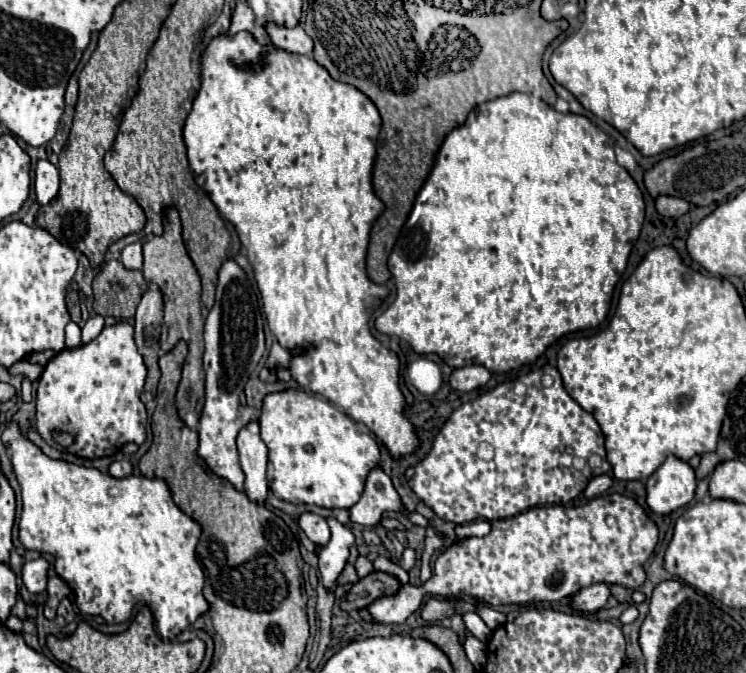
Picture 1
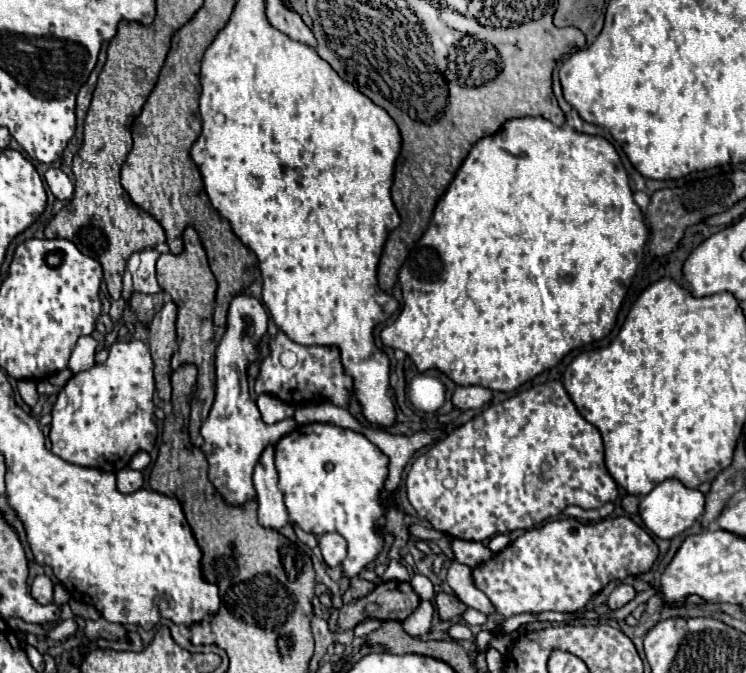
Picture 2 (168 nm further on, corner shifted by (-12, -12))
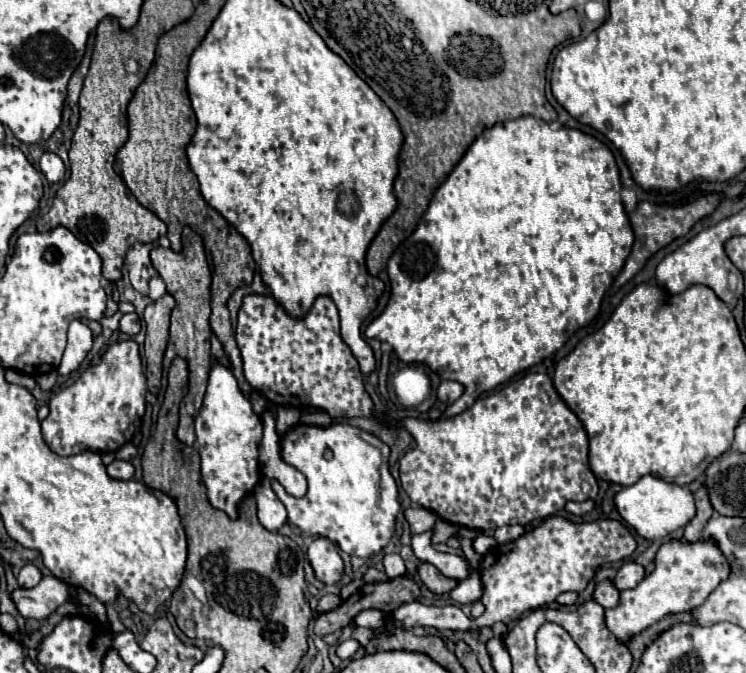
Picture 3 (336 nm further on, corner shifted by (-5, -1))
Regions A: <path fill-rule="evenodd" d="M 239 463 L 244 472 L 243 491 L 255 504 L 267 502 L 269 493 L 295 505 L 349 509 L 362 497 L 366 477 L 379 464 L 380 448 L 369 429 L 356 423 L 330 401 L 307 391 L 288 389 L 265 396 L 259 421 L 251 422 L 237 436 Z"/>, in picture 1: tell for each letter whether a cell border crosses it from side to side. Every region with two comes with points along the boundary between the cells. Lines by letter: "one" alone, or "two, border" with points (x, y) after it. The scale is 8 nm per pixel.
A: two, border (259, 421), (259, 434), (267, 448), (266, 481), (270, 492)

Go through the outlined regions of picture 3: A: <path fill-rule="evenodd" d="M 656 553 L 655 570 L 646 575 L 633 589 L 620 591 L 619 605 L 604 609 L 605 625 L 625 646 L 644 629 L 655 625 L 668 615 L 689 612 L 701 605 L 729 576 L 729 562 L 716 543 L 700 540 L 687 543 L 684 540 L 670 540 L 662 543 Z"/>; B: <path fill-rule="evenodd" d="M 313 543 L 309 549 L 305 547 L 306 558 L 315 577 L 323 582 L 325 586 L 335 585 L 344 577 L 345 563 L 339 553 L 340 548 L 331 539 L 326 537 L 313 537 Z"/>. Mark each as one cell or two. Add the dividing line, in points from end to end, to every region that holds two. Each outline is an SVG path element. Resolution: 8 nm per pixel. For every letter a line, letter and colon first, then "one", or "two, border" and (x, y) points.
A: one
B: one

